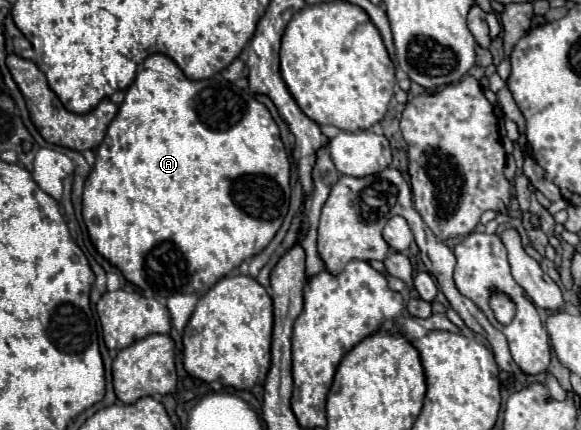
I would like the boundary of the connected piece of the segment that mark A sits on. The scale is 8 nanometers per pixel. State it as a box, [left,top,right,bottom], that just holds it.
[83,54,291,298]

